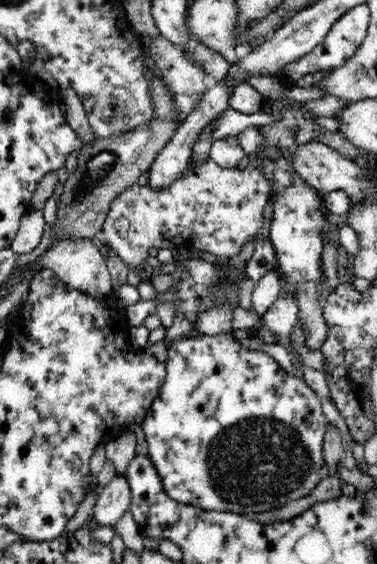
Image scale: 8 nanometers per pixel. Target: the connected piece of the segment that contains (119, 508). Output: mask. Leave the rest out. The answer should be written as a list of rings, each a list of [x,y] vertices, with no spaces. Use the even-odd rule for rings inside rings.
[[[117,473],[104,487],[101,487],[91,522],[94,527],[112,527],[129,511],[131,489],[124,473]]]

